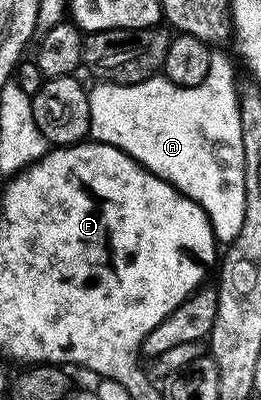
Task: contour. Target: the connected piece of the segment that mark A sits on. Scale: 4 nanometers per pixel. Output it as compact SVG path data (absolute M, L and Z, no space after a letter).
M214 54L207 78L194 88L173 88L164 75L152 76L138 84L97 82L88 89L91 106L89 131L94 141L123 150L148 172L163 177L187 198L191 198L209 215L213 237L218 245L227 246L243 230L245 191L243 190L243 138L239 126L239 102L233 64L225 56Z

